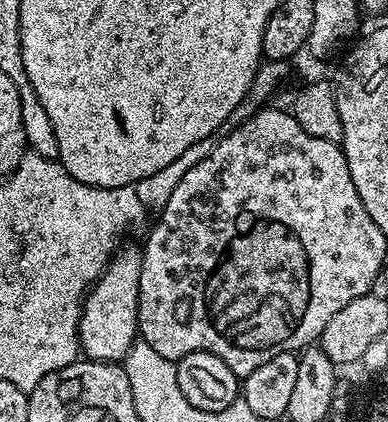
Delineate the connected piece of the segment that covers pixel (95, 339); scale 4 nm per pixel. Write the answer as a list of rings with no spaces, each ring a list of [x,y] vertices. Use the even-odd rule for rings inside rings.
[[[124,243],[111,257],[107,268],[83,298],[79,315],[79,346],[88,360],[123,362],[137,341],[139,330],[139,283],[141,282],[140,245]]]

